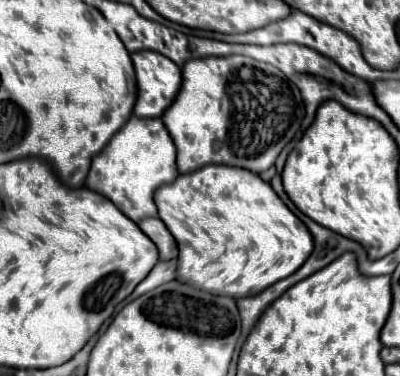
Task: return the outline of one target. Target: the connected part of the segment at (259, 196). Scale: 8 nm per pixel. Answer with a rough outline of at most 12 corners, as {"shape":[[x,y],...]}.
{"shape":[[210,165],[154,195],[176,279],[256,295],[314,249],[252,171]]}

